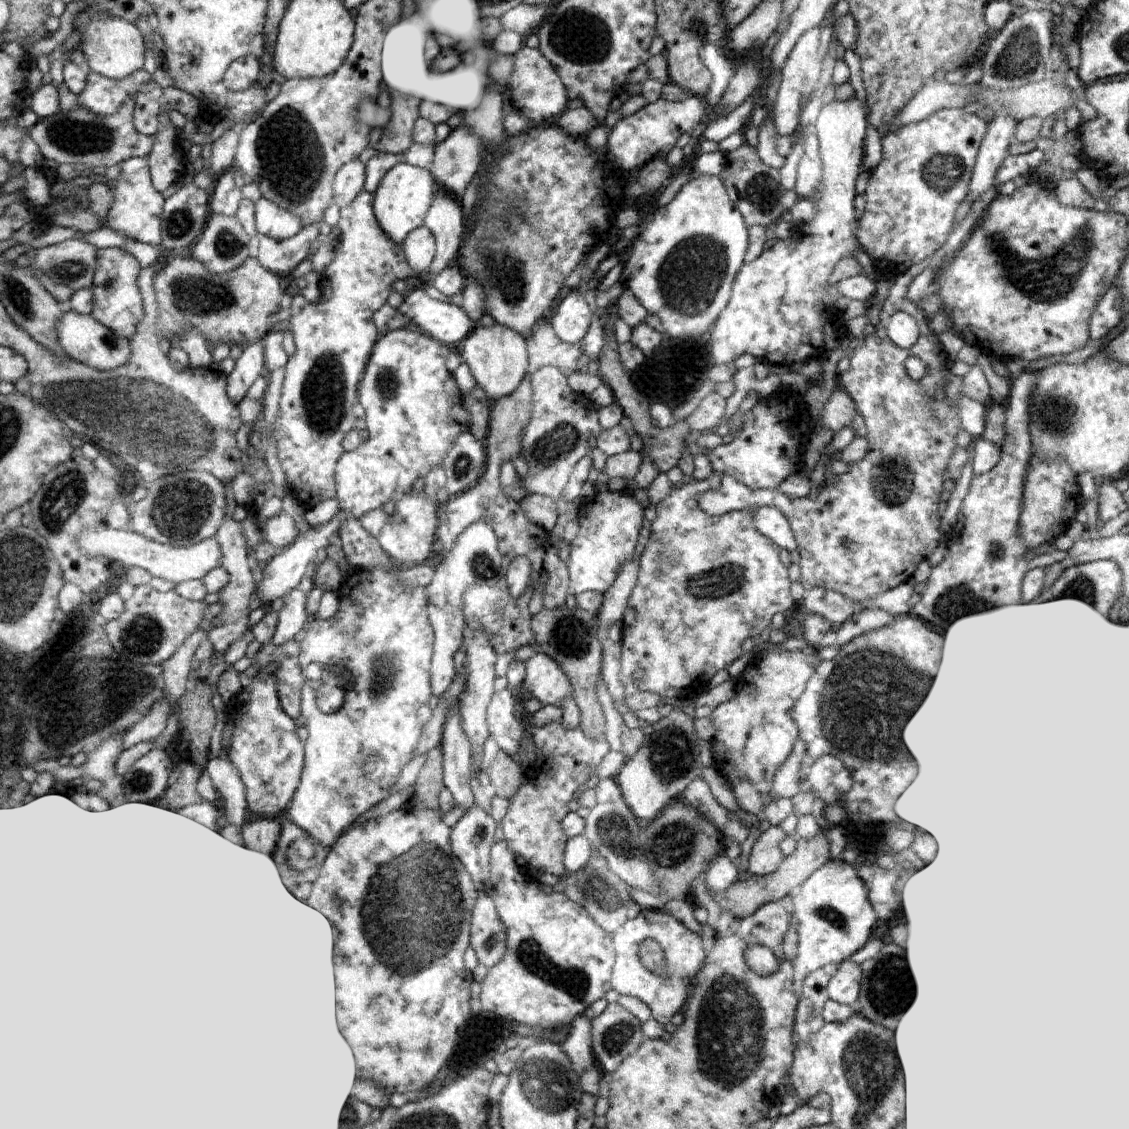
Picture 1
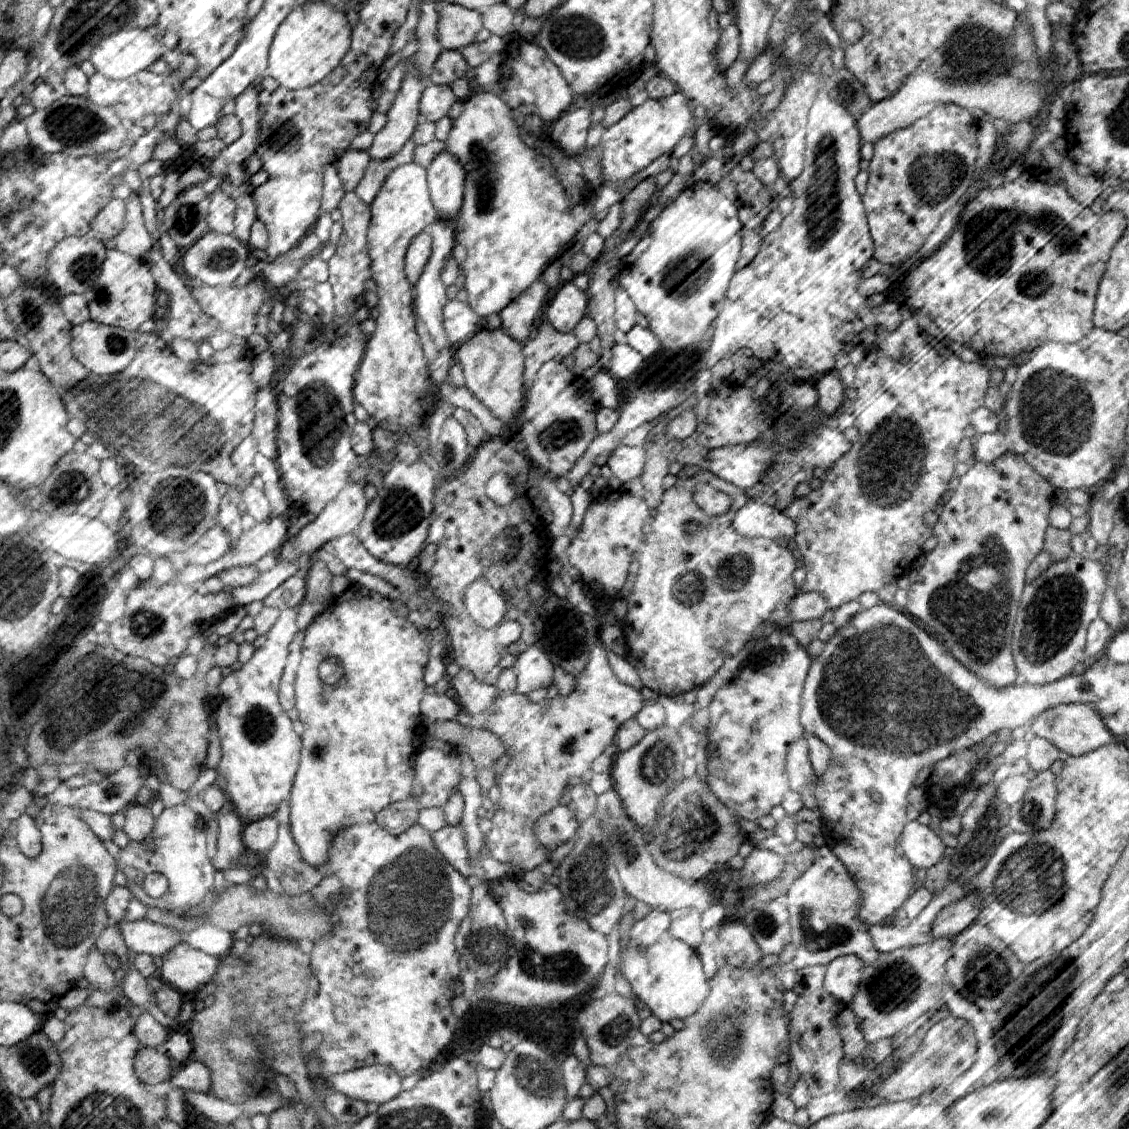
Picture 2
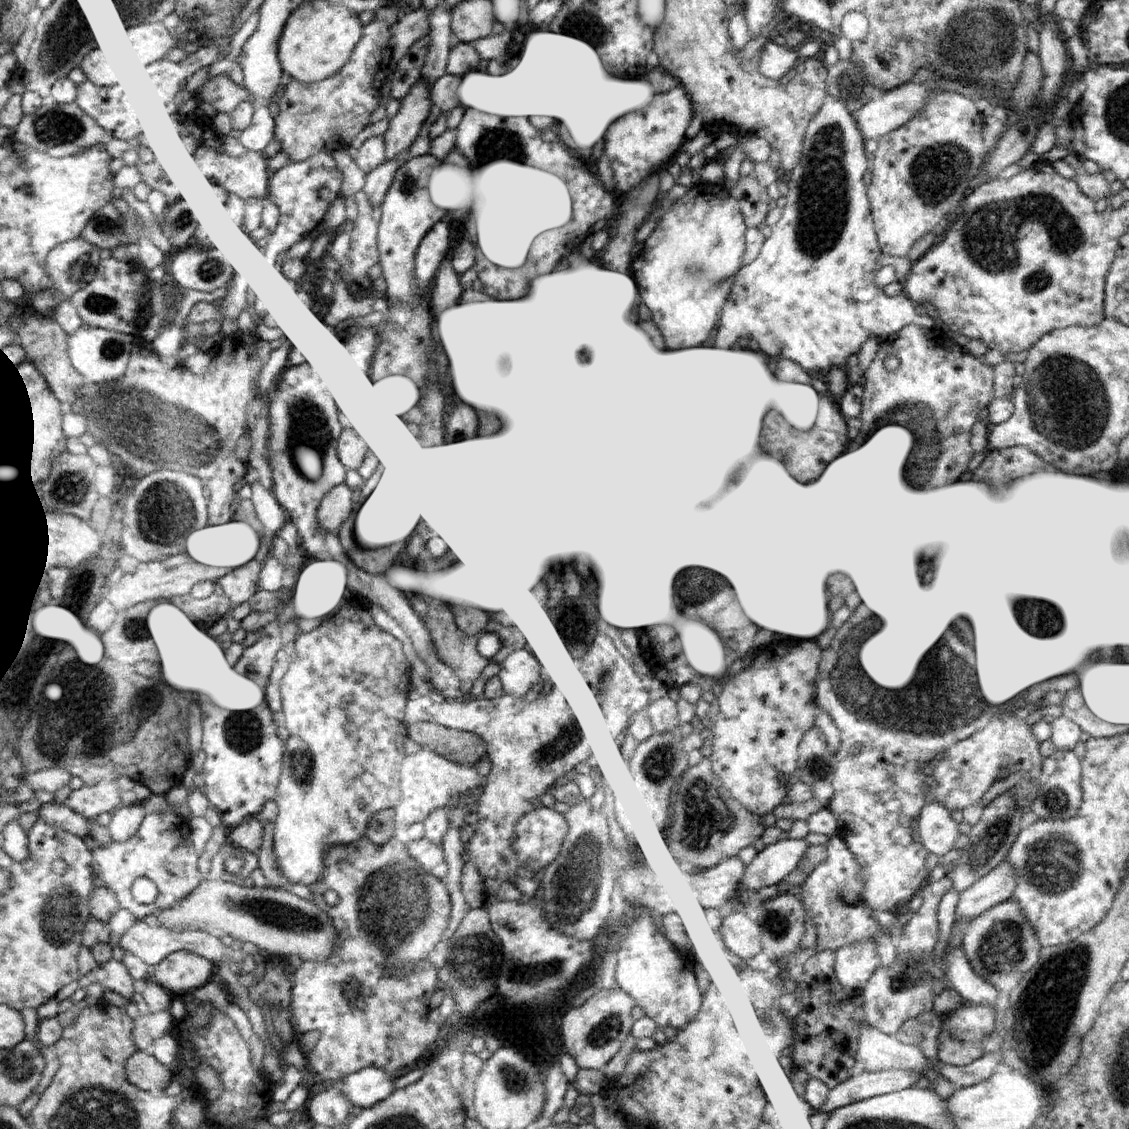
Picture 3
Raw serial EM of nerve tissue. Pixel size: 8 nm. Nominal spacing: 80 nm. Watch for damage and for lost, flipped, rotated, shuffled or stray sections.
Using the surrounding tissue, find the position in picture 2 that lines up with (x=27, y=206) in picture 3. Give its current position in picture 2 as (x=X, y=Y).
(x=37, y=200)

